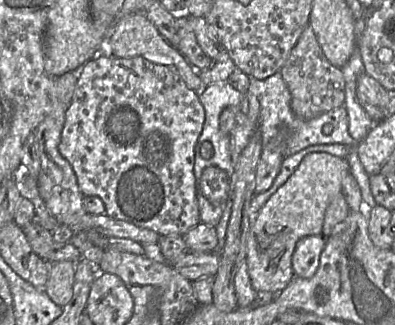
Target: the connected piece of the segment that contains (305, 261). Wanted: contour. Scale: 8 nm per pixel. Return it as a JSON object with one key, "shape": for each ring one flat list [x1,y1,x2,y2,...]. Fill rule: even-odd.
{"shape":[[322,234,306,236,297,242,291,258,295,277,308,279,315,274,325,245]]}

